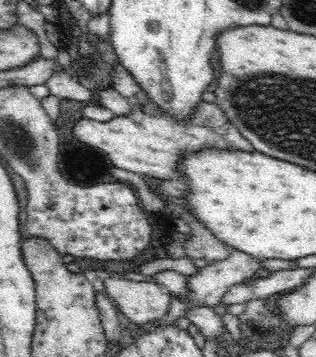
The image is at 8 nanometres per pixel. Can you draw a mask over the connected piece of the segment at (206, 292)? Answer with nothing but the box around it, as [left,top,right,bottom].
[169,247,261,325]

